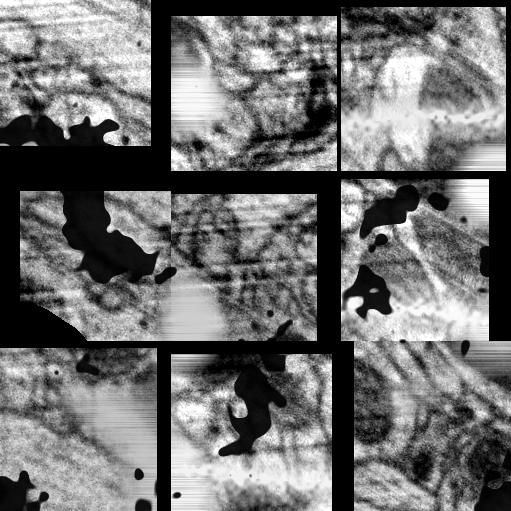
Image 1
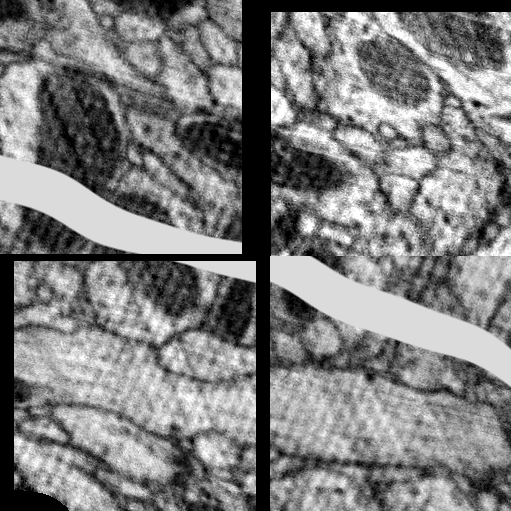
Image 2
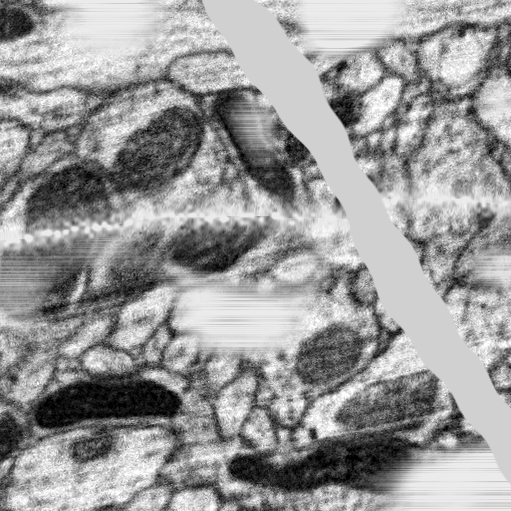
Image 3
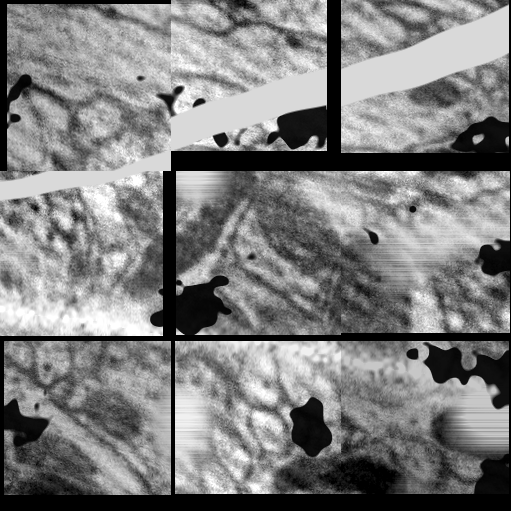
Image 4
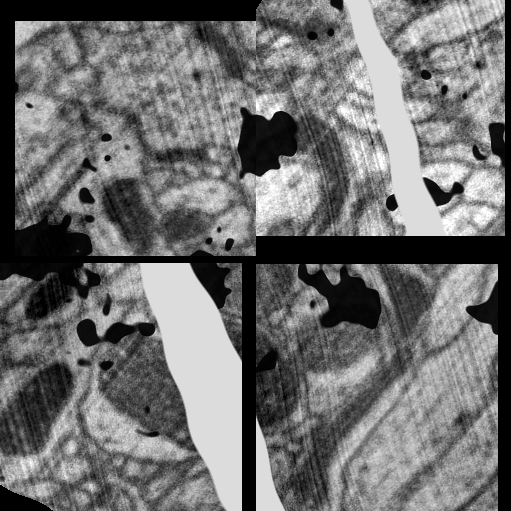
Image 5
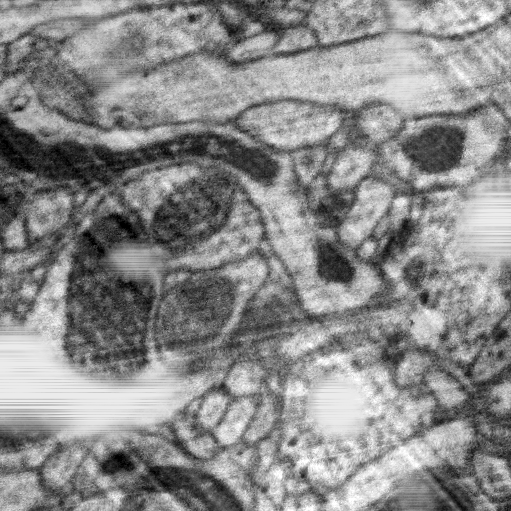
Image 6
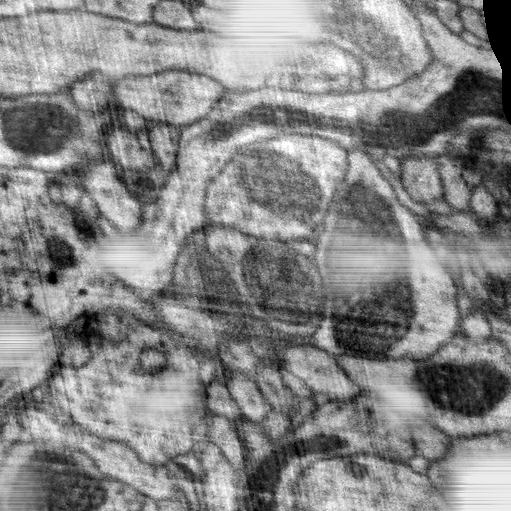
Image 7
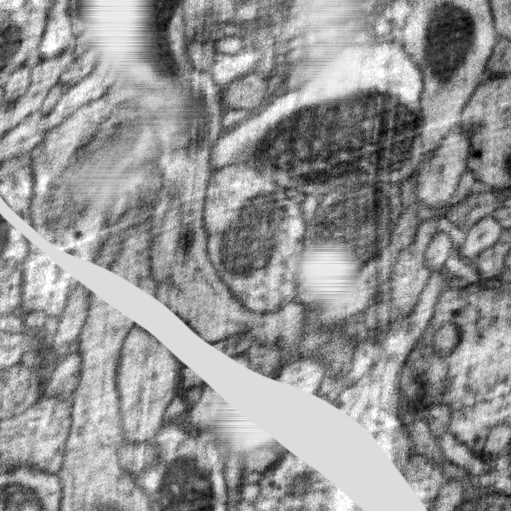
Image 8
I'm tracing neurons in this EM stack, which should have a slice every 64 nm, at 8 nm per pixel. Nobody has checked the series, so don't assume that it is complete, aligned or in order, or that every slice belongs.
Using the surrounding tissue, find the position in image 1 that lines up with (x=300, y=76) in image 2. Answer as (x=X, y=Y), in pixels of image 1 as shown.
(x=311, y=448)

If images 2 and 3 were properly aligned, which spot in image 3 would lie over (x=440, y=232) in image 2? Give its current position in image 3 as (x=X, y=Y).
(x=450, y=151)

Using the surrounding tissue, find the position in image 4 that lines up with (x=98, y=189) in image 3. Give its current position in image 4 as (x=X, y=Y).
(x=343, y=262)

